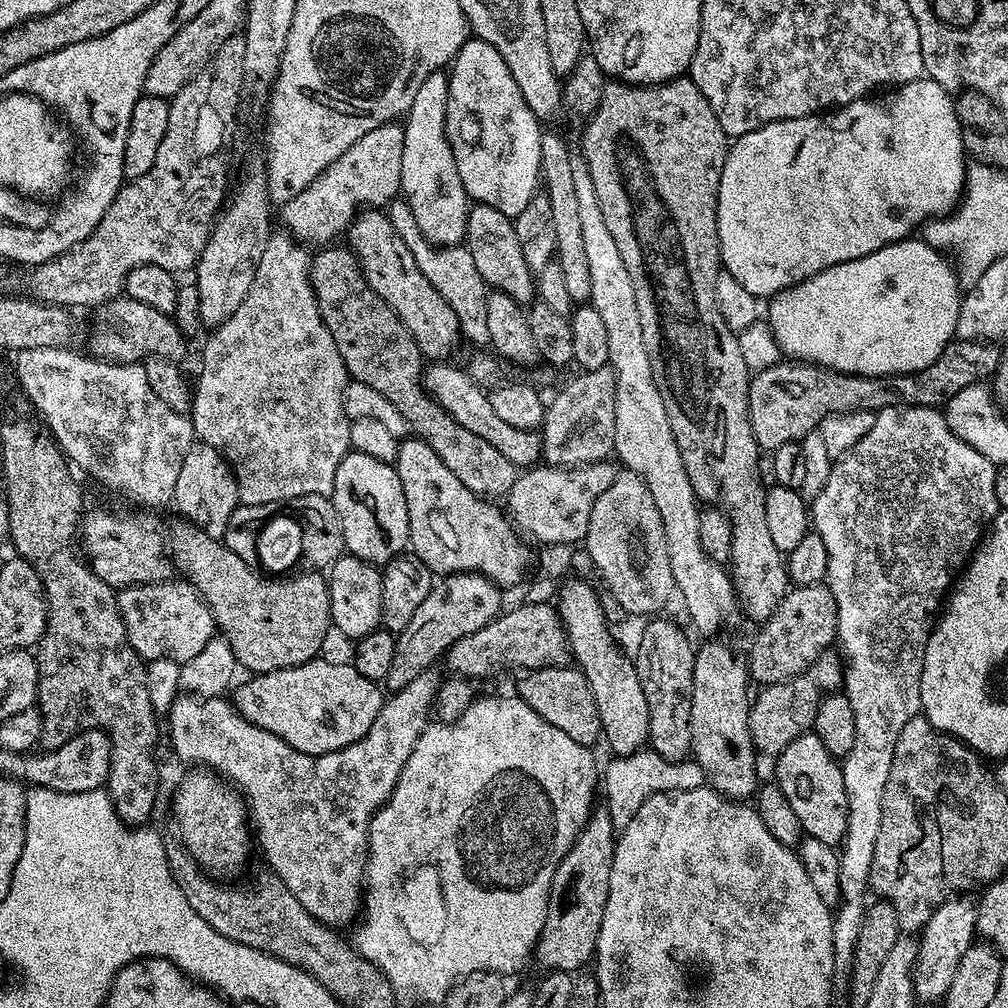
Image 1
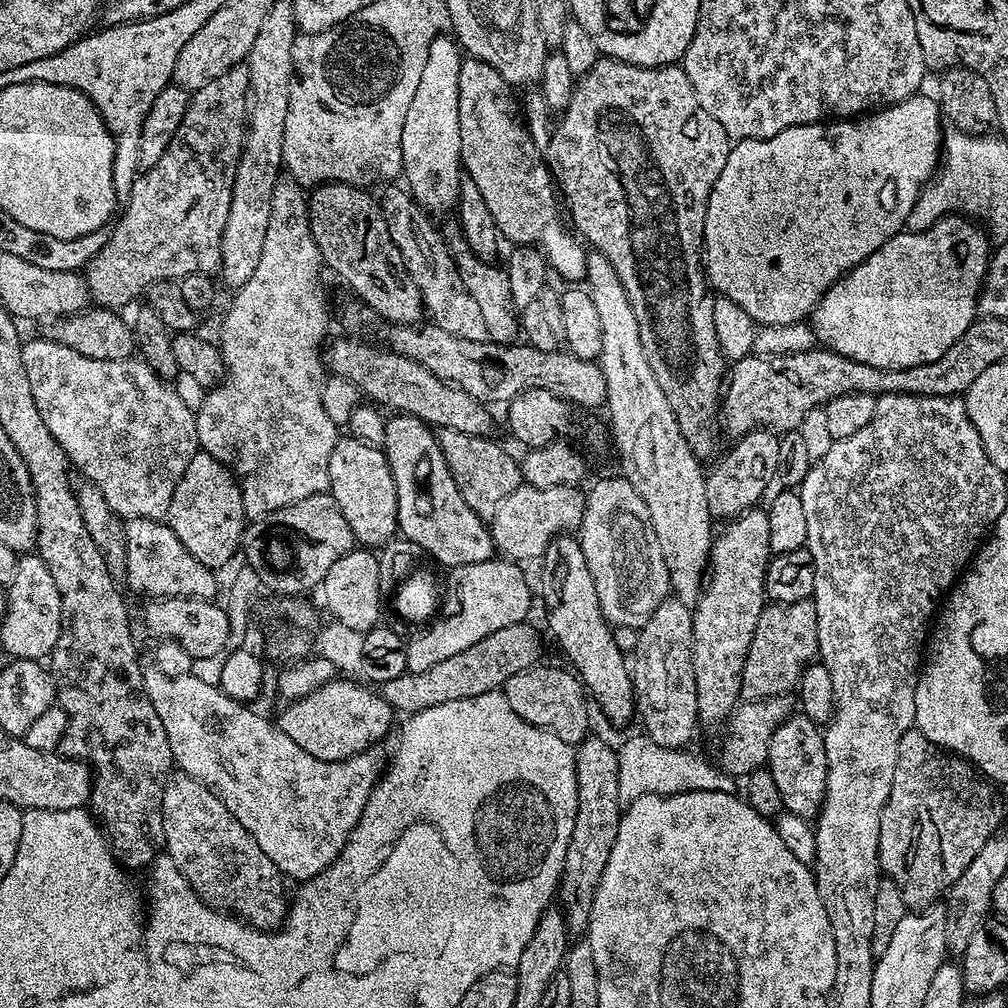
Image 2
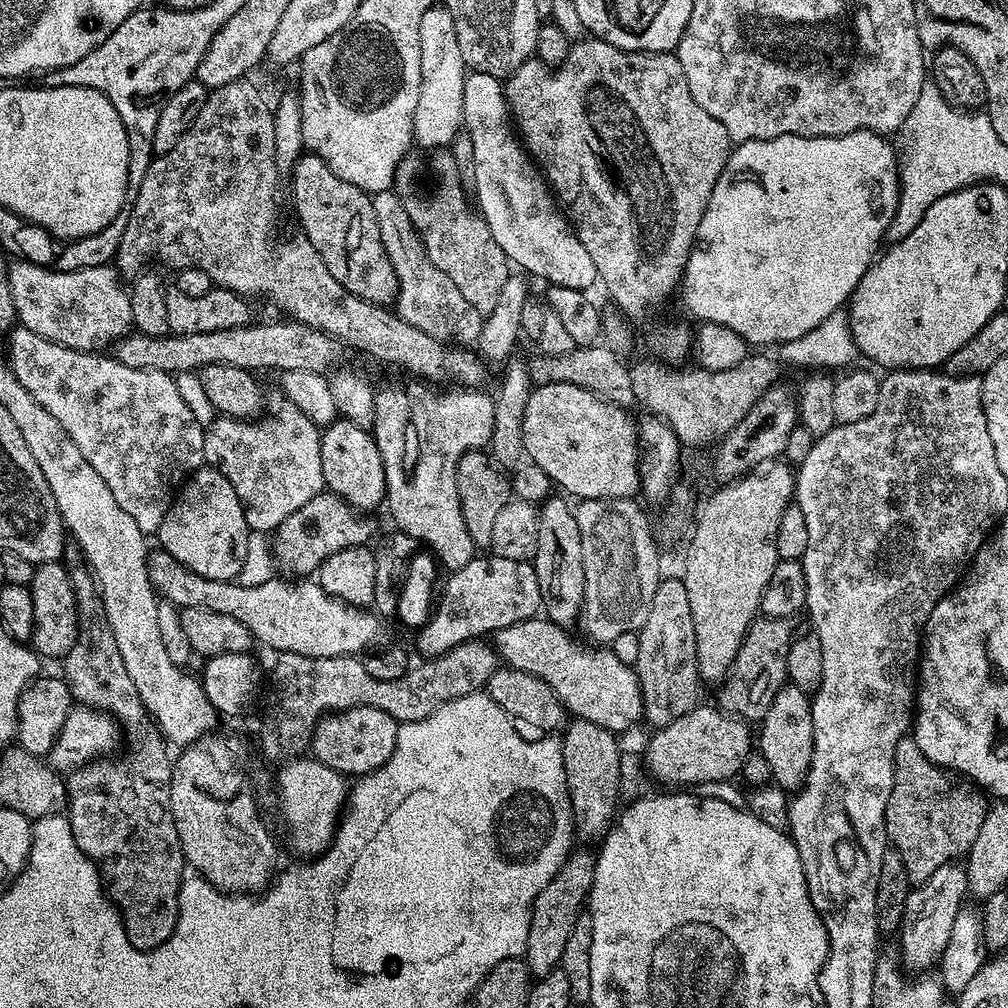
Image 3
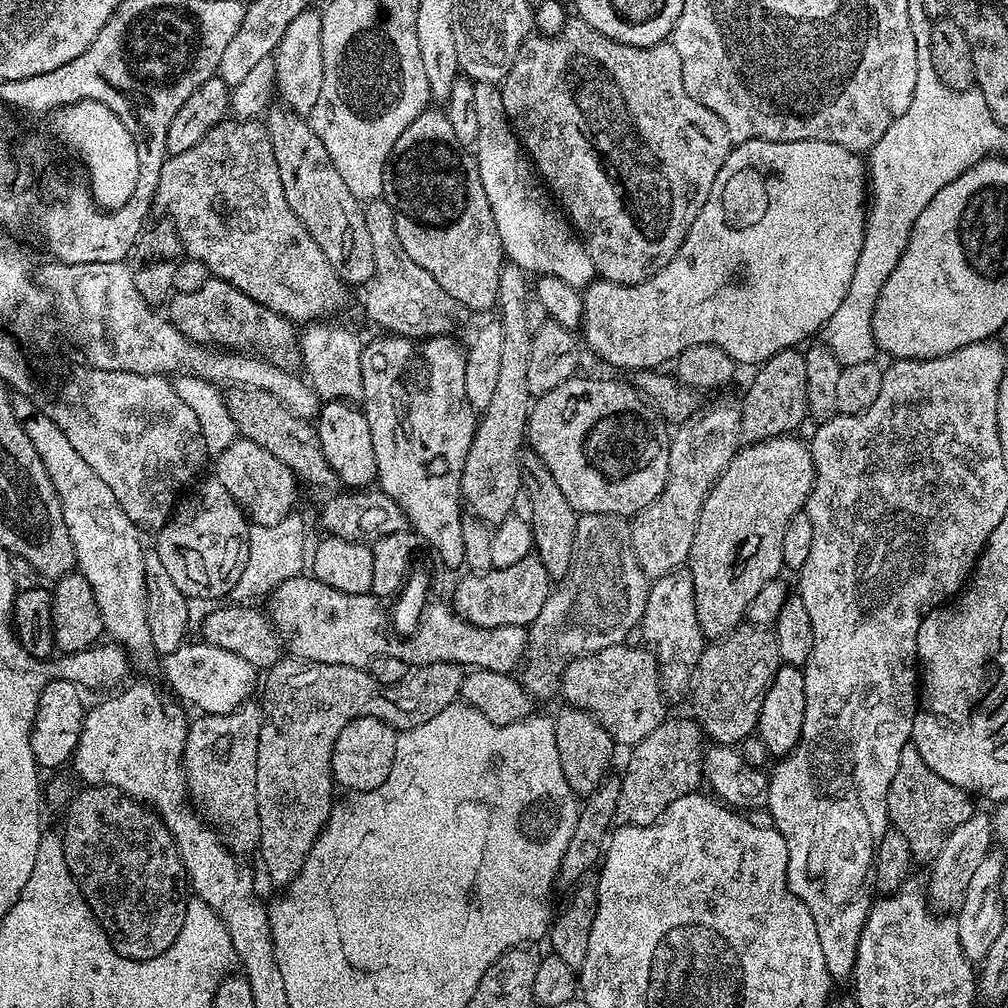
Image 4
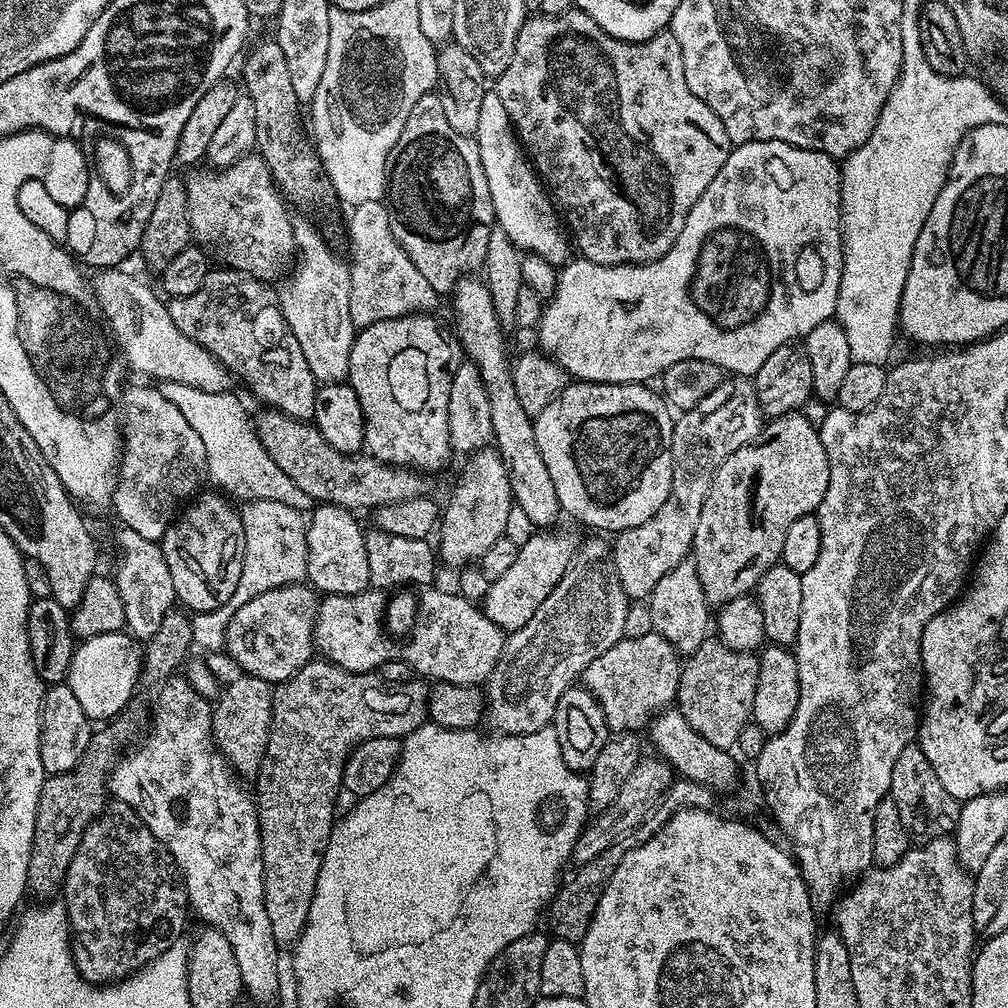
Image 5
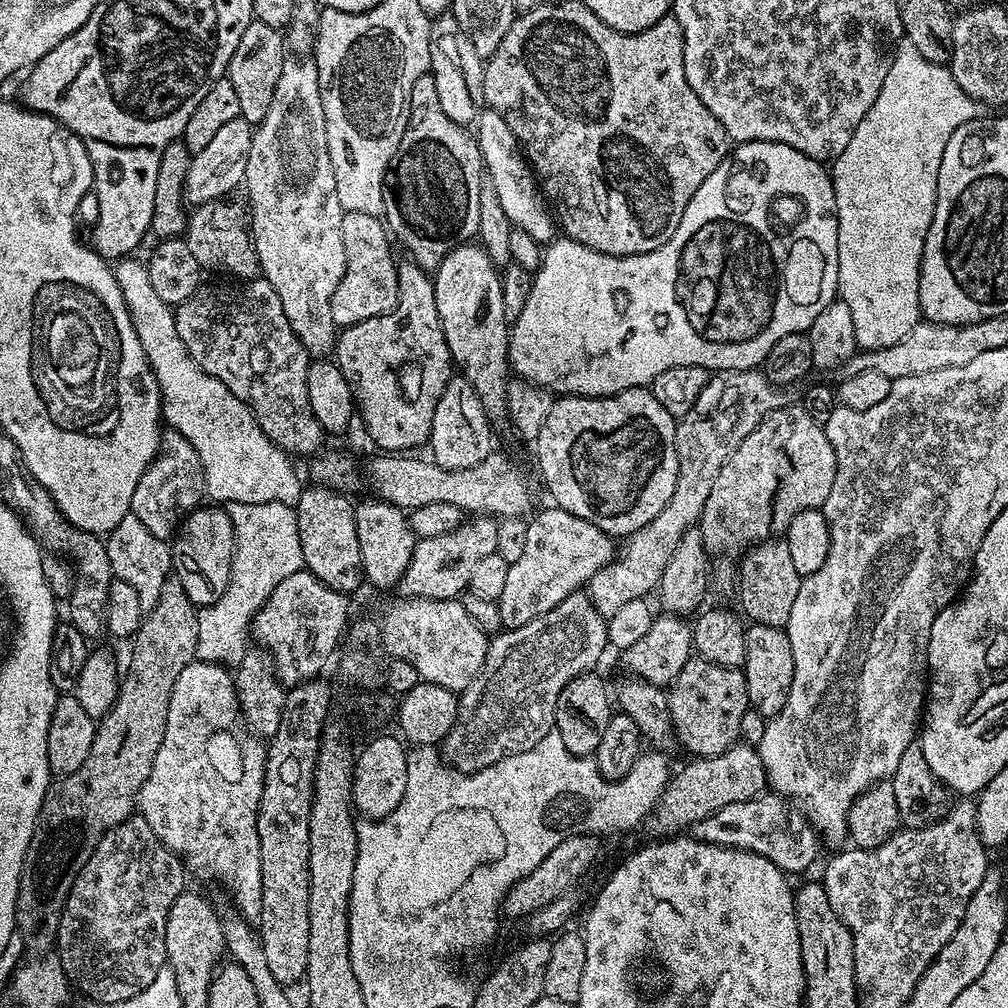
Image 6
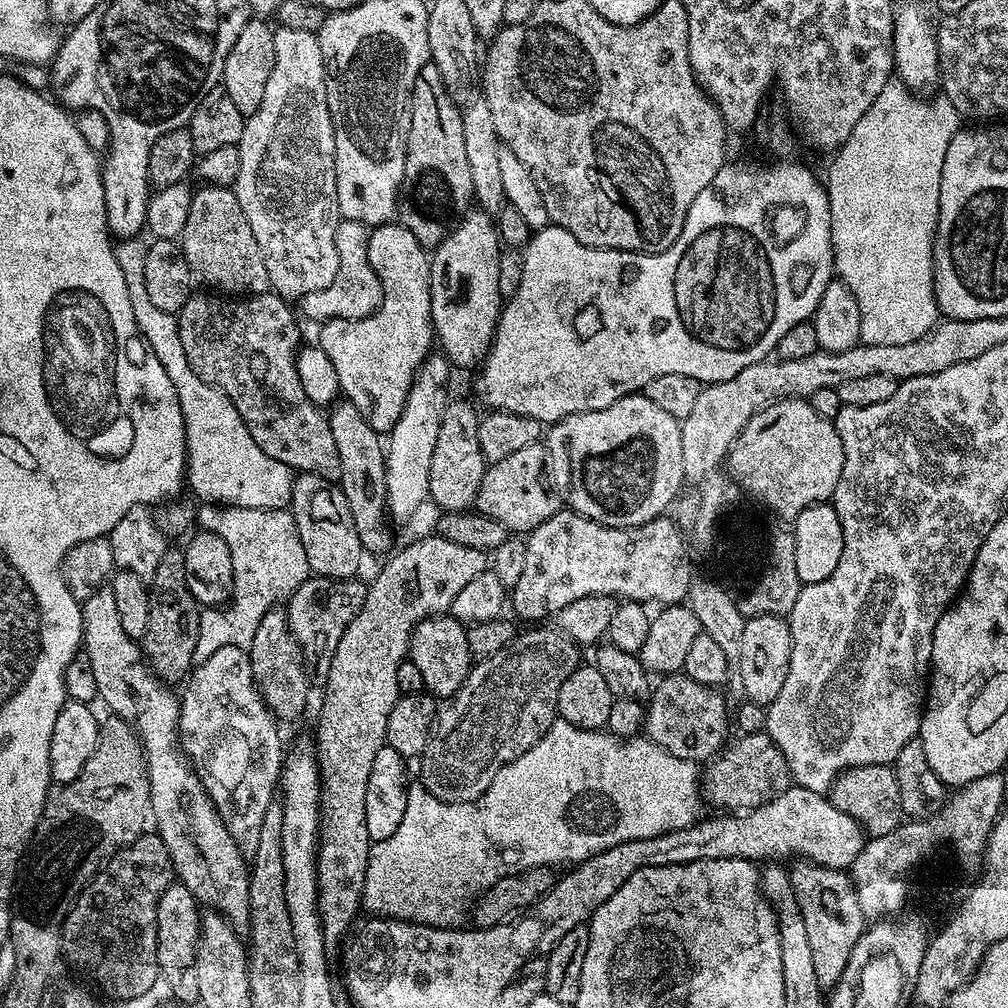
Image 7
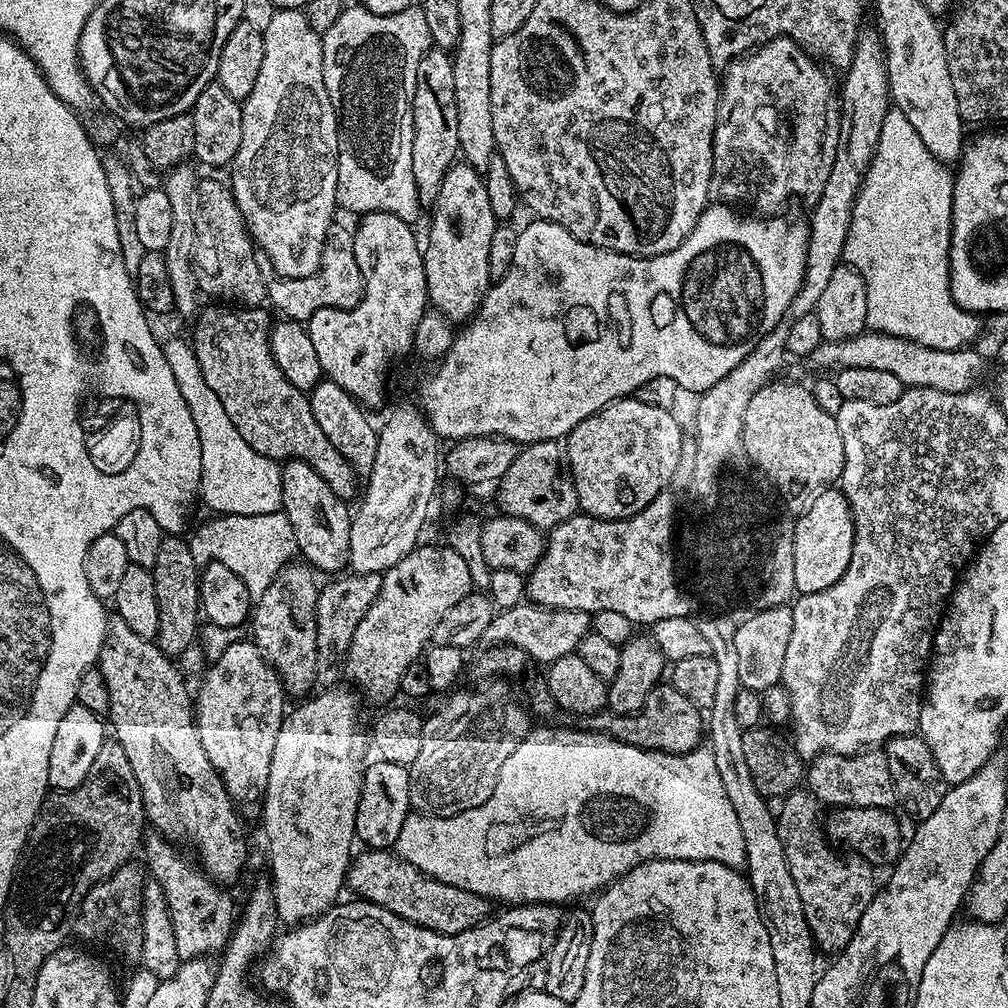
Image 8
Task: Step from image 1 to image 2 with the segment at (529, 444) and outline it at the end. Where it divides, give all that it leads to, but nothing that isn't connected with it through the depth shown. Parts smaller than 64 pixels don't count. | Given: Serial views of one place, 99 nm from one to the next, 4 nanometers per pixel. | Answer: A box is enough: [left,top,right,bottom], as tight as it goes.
[326,340,493,437]

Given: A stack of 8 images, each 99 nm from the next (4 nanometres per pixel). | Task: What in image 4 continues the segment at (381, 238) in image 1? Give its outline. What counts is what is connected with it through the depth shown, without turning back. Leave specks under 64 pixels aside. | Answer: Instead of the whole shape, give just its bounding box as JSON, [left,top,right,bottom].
[266,106,374,286]

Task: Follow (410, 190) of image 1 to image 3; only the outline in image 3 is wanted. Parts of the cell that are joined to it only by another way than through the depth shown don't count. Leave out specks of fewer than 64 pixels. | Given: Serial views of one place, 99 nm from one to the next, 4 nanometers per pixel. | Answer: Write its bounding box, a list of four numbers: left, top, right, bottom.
[412,6,466,150]

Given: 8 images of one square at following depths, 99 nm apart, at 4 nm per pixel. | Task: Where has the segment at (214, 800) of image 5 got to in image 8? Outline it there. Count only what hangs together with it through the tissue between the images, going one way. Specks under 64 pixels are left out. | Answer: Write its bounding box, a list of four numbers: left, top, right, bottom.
[194,638,286,801]

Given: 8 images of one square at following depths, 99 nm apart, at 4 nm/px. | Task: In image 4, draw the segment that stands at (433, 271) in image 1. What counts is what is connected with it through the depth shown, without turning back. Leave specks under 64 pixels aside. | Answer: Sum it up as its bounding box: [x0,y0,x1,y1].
[363,198,466,340]

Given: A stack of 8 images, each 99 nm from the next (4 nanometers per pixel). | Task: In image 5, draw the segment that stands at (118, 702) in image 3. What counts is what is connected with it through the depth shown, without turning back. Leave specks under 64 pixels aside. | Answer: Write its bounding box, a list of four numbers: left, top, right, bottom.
[62,802,190,984]

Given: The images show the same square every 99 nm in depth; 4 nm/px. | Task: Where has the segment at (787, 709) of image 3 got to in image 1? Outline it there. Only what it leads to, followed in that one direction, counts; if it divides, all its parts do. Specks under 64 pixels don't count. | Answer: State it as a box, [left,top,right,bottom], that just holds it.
[774,730,848,846]

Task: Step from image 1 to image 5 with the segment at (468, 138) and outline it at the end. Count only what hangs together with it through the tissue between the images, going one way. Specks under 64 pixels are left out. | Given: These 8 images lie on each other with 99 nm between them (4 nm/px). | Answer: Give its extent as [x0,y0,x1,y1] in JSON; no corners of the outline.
[474,90,574,266]

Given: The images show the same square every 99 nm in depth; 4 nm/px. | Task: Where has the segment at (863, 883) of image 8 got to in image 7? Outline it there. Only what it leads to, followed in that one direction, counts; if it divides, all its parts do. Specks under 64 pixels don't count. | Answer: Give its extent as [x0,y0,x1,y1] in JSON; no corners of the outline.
[788,859,866,990]

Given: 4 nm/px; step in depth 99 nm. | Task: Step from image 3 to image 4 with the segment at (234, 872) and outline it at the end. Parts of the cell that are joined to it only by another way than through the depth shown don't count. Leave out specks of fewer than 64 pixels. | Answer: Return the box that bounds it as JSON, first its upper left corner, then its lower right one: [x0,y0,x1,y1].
[184,703,262,854]

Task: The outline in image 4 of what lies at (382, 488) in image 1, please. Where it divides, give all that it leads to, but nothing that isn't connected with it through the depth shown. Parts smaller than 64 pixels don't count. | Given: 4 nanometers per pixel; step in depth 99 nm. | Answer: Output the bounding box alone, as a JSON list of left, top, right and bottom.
[314,400,376,490]

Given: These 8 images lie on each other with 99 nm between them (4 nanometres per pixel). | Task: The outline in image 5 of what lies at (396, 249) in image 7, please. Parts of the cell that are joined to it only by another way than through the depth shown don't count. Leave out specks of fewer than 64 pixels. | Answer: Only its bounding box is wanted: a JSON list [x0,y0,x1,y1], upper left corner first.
[347,314,462,474]

